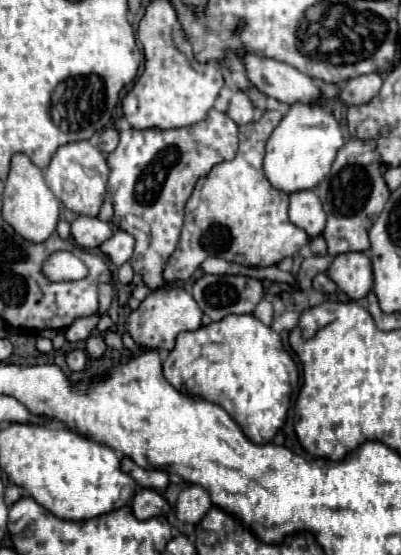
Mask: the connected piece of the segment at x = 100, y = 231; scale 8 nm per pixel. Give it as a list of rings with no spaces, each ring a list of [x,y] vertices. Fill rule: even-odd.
[[[80,215],[72,221],[72,237],[84,249],[100,247],[108,237],[112,237],[112,229],[108,223],[100,221],[98,217]]]

